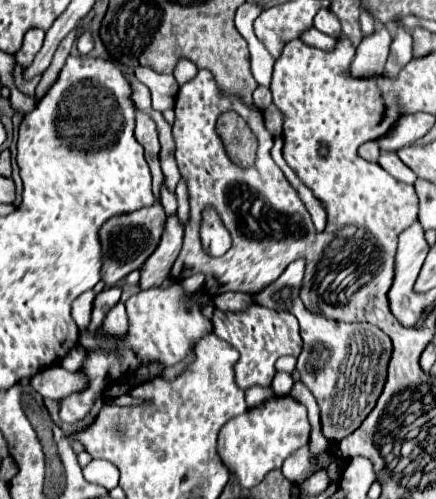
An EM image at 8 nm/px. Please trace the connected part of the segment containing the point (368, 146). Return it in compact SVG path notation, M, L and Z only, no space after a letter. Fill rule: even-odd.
M366 142L366 144L362 144L362 146L358 148L358 154L360 154L364 160L372 160L372 162L376 162L378 156L380 156L380 150L378 150L376 142Z

